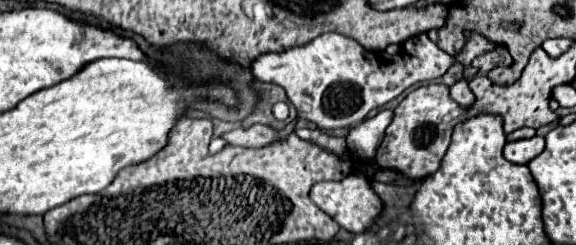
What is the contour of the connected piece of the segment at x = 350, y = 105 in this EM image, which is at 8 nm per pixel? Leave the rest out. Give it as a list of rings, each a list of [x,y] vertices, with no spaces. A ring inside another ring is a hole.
[[[465,31],[467,43],[457,57],[441,51],[425,33],[407,39],[401,45],[401,53],[393,59],[385,51],[367,51],[355,39],[341,33],[323,33],[311,43],[291,47],[281,53],[265,53],[251,63],[257,81],[277,83],[285,87],[287,97],[297,107],[299,117],[313,121],[323,131],[353,127],[361,123],[371,109],[381,109],[407,87],[419,81],[431,81],[441,77],[455,61],[469,67],[469,63],[499,45],[483,39],[473,31]]]

